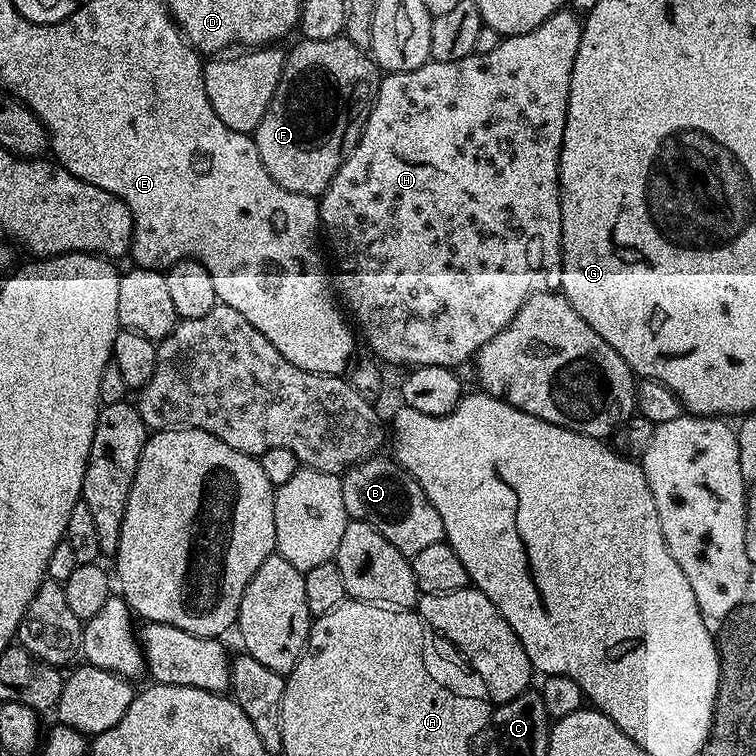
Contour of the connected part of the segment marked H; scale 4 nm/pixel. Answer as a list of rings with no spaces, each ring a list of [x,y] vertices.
[[[561,10],[550,14],[550,18],[546,18],[546,22],[534,26],[534,30],[530,30],[526,34],[503,37],[500,44],[494,46],[494,50],[490,50],[490,54],[473,54],[461,60],[455,60],[454,62],[438,62],[437,60],[432,60],[422,65],[418,70],[387,73],[379,81],[376,90],[376,100],[372,103],[372,109],[368,115],[366,126],[360,135],[360,141],[354,145],[351,154],[344,159],[342,166],[338,170],[338,174],[334,174],[330,186],[318,200],[322,232],[323,235],[328,235],[328,240],[332,243],[332,252],[336,255],[336,264],[340,267],[340,273],[337,276],[335,273],[334,276],[335,291],[339,293],[342,300],[342,295],[344,295],[345,301],[343,300],[343,303],[346,305],[347,311],[350,313],[351,319],[354,321],[362,340],[362,335],[364,335],[364,340],[368,343],[369,350],[373,352],[369,353],[377,361],[383,362],[385,365],[387,365],[386,363],[408,364],[407,366],[438,366],[439,368],[455,369],[457,367],[456,364],[464,364],[467,360],[469,363],[475,357],[476,353],[480,351],[480,348],[486,346],[486,342],[490,342],[490,338],[494,338],[496,334],[502,331],[512,321],[514,314],[518,314],[518,310],[522,310],[522,306],[535,292],[556,292],[559,289],[560,283],[562,282],[560,151],[562,150],[562,138],[566,130],[566,110],[568,109],[568,99],[570,98],[570,74],[574,70],[574,58],[578,54],[578,42],[582,38],[583,29],[584,25],[581,17],[575,11]]]

